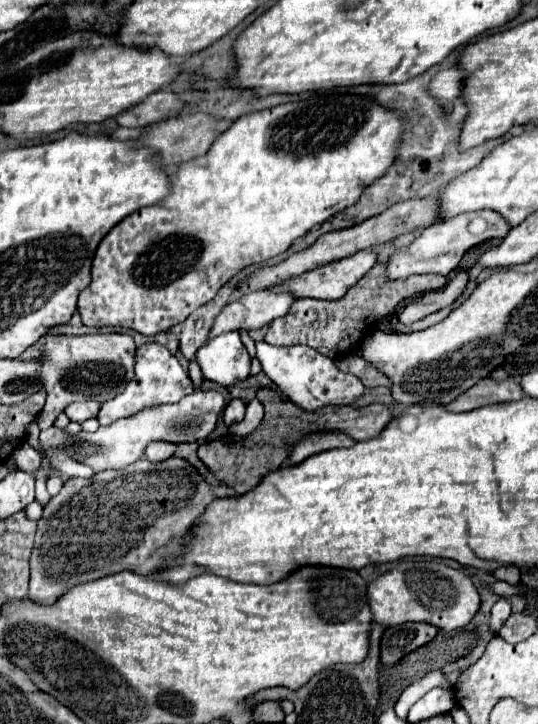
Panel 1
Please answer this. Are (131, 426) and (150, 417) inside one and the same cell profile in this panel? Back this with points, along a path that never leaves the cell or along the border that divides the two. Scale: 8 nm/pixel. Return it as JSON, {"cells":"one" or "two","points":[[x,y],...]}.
{"cells":"one","points":[[140,427]]}

